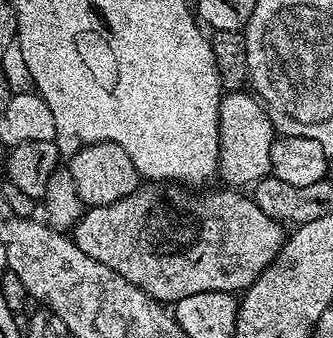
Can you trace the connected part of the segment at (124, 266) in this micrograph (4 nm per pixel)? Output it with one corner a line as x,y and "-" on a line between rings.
144,184
139,190
133,192
130,196
126,196
122,200
118,200
114,204
106,206
94,206
85,209
84,215
76,221
76,225
70,231
70,237
73,244
77,245
82,252
94,260
98,260
101,264
106,264
113,272
118,272
119,276
128,280
130,284
136,285
142,292
156,299
161,304
178,304
186,296
194,296
198,292
214,292
215,290
226,290
229,292
243,292
256,281
256,277
261,274
267,266
272,265
276,261
280,249
284,247
284,239
286,230
279,222
275,222
270,216
266,216
266,212
262,212
258,208
258,204
253,202
247,193
237,192
232,188
221,188
217,194
208,194
205,198
191,198
179,185
164,184

